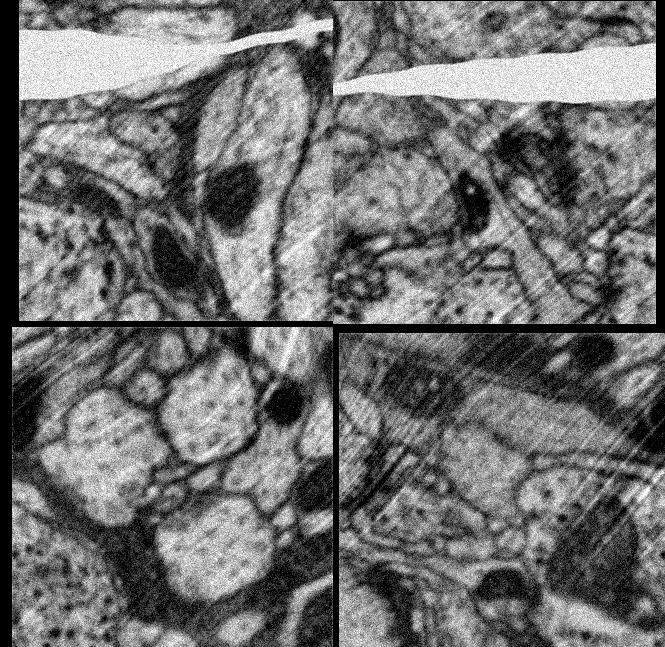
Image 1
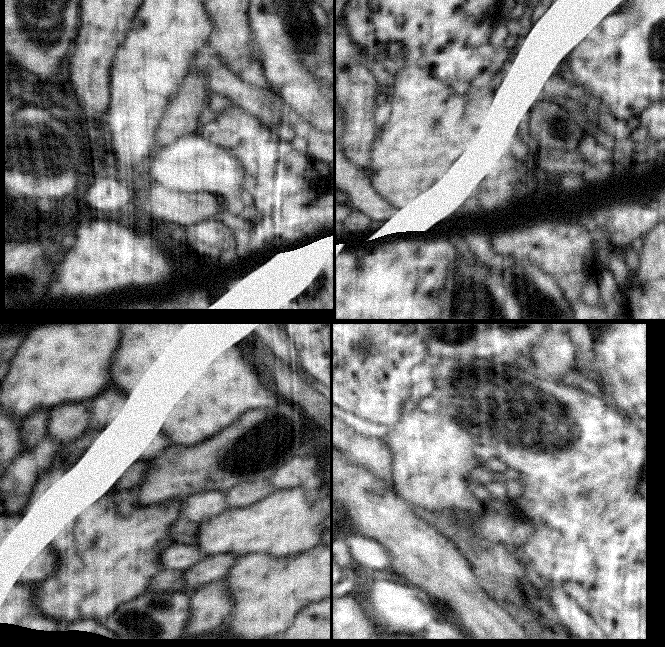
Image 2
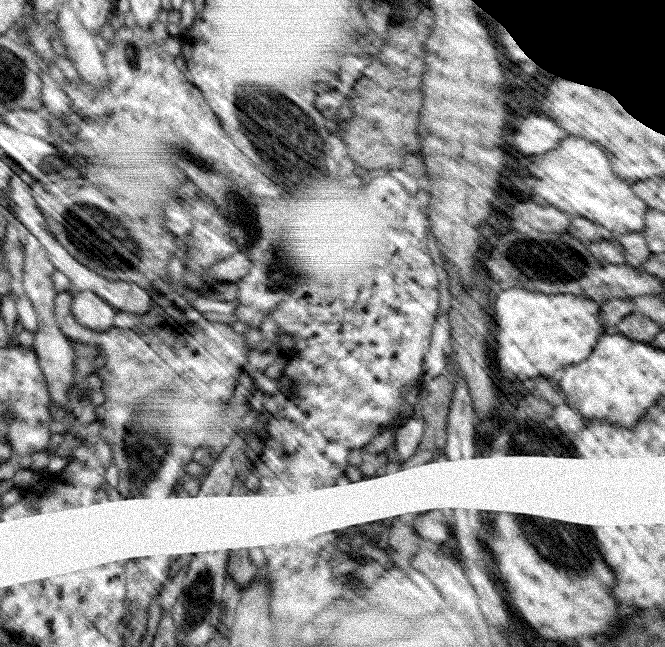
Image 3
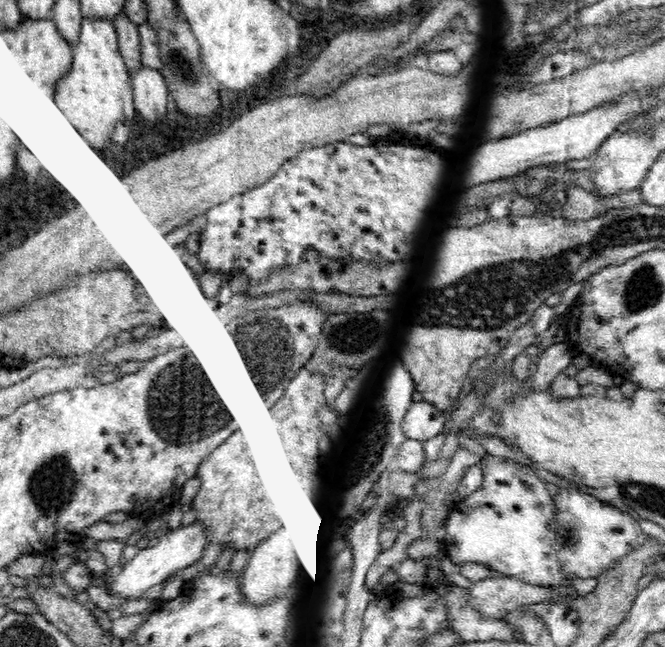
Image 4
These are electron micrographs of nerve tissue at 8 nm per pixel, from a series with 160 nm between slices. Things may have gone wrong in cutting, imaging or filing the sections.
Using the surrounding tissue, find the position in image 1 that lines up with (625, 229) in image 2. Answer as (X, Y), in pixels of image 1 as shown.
(389, 32)

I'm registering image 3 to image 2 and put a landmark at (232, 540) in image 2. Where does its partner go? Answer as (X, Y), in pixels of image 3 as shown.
(607, 197)

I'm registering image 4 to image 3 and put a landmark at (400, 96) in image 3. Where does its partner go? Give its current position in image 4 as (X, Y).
(76, 322)

